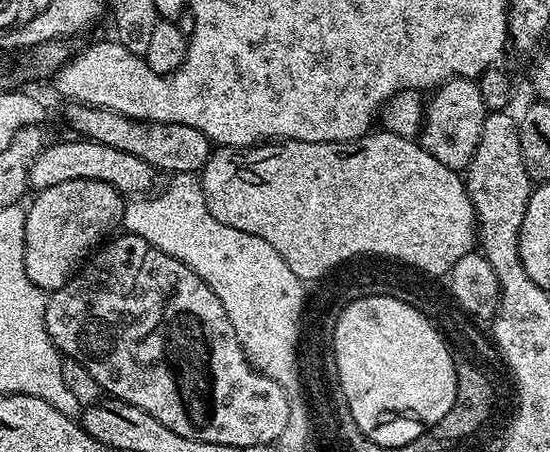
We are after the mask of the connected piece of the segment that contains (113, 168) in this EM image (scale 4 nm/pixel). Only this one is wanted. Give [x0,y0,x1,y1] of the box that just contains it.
[28,136,156,196]

